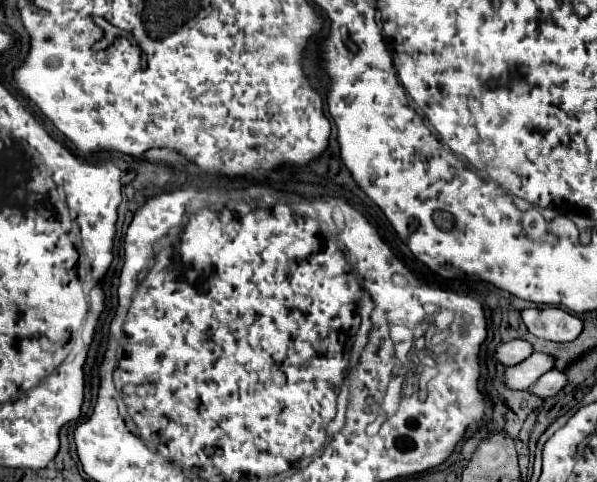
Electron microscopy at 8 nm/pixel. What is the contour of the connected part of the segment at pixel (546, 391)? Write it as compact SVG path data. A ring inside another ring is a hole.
M553 369L553 371L541 375L541 381L533 383L533 387L529 387L529 389L535 395L545 399L545 397L555 397L565 385L567 385L567 375L563 371L559 371L559 369Z

